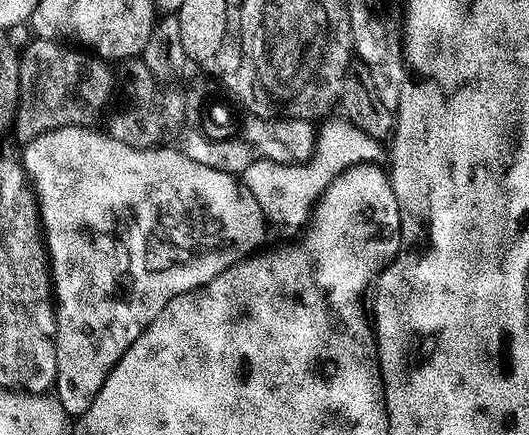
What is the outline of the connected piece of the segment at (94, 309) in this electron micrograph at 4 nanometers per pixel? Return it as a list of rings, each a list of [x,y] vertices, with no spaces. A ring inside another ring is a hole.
[[[64,127],[59,131],[49,131],[33,139],[24,146],[25,159],[23,166],[26,175],[29,176],[33,189],[37,193],[37,202],[41,205],[41,226],[45,233],[45,246],[49,249],[49,261],[53,277],[53,289],[55,292],[55,310],[57,312],[57,382],[55,384],[55,397],[59,405],[63,405],[66,416],[76,417],[87,413],[91,409],[91,401],[95,393],[107,381],[111,369],[135,345],[138,337],[151,326],[154,321],[166,314],[169,303],[175,297],[183,293],[193,291],[197,287],[206,287],[219,273],[223,273],[228,267],[234,267],[243,259],[248,259],[258,249],[257,246],[265,239],[265,227],[267,223],[261,216],[259,201],[251,197],[251,193],[245,187],[244,182],[236,175],[228,175],[217,169],[207,168],[191,161],[180,151],[165,145],[157,145],[152,149],[145,147],[132,147],[123,141],[119,141],[112,134],[100,135],[100,130],[87,127]]]

